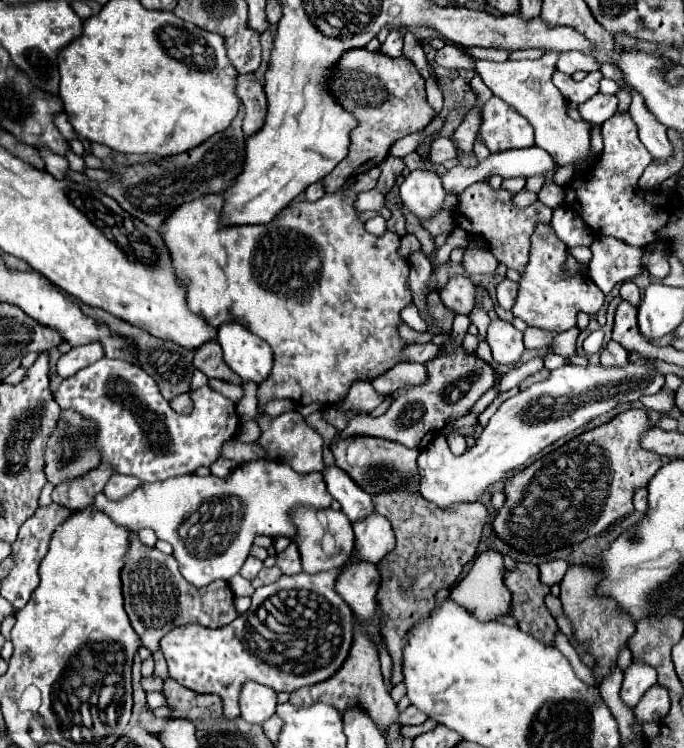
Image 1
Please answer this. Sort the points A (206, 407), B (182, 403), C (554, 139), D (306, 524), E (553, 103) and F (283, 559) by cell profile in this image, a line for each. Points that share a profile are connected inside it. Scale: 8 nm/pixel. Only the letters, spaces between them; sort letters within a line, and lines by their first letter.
A
B
C E
D
F

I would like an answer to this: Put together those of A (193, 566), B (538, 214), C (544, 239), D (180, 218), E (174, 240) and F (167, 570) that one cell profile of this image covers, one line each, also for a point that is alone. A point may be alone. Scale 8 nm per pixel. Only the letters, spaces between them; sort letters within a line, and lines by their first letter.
A
B
C
D E
F

